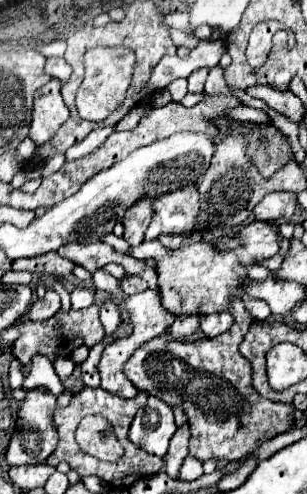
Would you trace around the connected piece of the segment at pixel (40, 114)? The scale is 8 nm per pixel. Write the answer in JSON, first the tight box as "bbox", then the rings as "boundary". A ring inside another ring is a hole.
{"bbox":[31,78,69,144],"boundary":[[[51,78],[43,88],[37,90],[33,102],[33,120],[31,120],[31,140],[35,144],[43,144],[51,140],[61,128],[61,124],[69,118],[69,108],[61,98],[61,82]]]}

